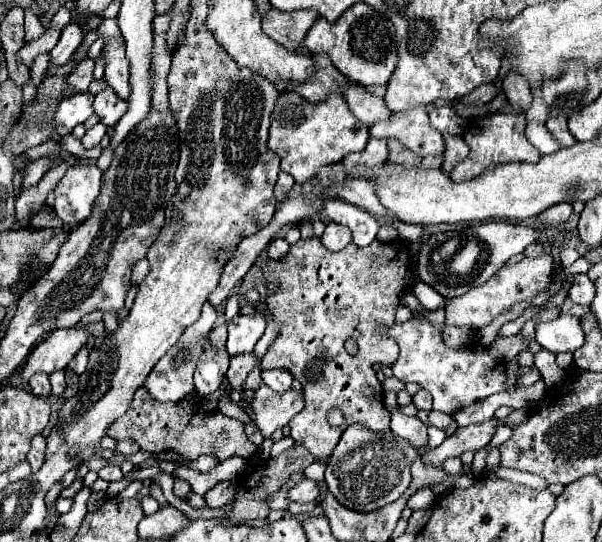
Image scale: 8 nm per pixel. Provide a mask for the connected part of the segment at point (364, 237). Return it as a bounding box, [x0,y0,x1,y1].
[323,202,379,246]

